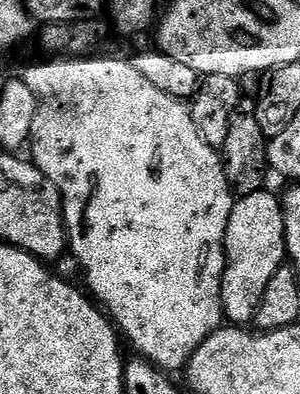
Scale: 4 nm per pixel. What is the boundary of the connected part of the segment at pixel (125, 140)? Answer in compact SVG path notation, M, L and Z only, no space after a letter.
M61 56L56 60L45 60L49 62L41 62L38 66L26 68L23 81L27 84L27 88L31 88L39 103L37 118L31 124L31 147L33 146L31 161L61 193L61 209L65 211L67 246L71 254L73 250L82 272L85 273L86 284L84 285L88 293L104 307L108 317L115 323L116 329L123 335L124 341L126 343L129 341L137 349L136 353L146 362L166 372L184 371L188 367L191 356L199 348L199 344L203 344L207 336L211 336L223 326L221 277L225 271L225 233L227 220L233 211L235 195L229 187L220 153L203 140L193 119L192 109L182 99L167 96L167 92L159 92L159 88L155 88L152 84L143 86L139 72L135 72L132 61L120 62L117 58L97 57Z

